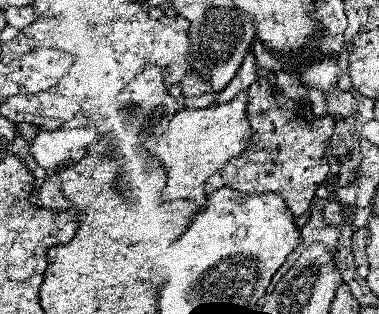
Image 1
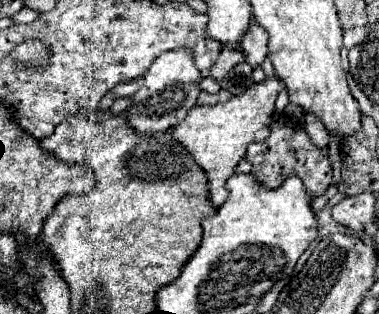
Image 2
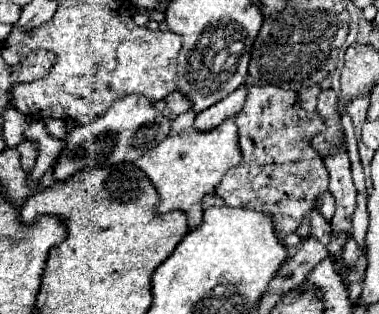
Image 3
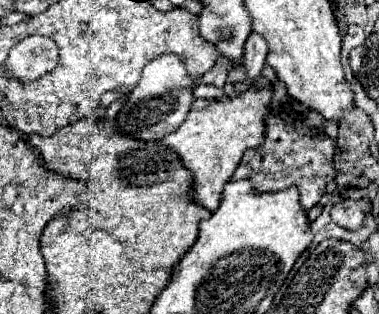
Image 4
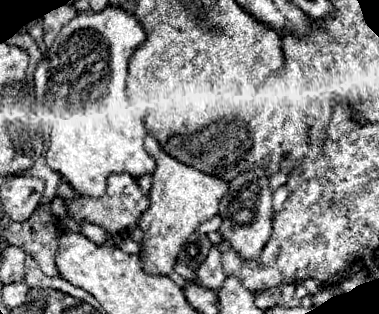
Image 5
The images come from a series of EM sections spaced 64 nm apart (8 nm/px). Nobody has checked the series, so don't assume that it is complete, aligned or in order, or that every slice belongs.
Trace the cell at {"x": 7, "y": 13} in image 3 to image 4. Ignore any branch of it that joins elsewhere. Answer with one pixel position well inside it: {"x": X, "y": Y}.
{"x": 29, "y": 3}

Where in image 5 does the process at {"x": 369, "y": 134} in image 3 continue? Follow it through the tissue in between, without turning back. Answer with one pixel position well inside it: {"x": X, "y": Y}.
{"x": 12, "y": 271}

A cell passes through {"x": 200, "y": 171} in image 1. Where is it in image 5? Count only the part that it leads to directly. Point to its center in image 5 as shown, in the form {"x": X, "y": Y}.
{"x": 181, "y": 199}

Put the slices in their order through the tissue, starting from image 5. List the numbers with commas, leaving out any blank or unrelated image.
5, 2, 4, 1, 3

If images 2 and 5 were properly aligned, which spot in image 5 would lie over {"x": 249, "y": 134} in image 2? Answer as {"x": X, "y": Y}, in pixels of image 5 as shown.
{"x": 156, "y": 205}

